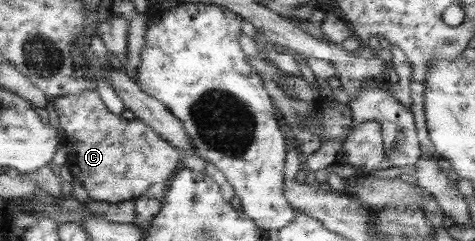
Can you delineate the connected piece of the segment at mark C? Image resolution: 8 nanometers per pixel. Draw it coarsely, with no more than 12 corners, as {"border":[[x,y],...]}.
{"border":[[97,90],[54,102],[67,167],[96,201],[142,198],[182,169]]}

